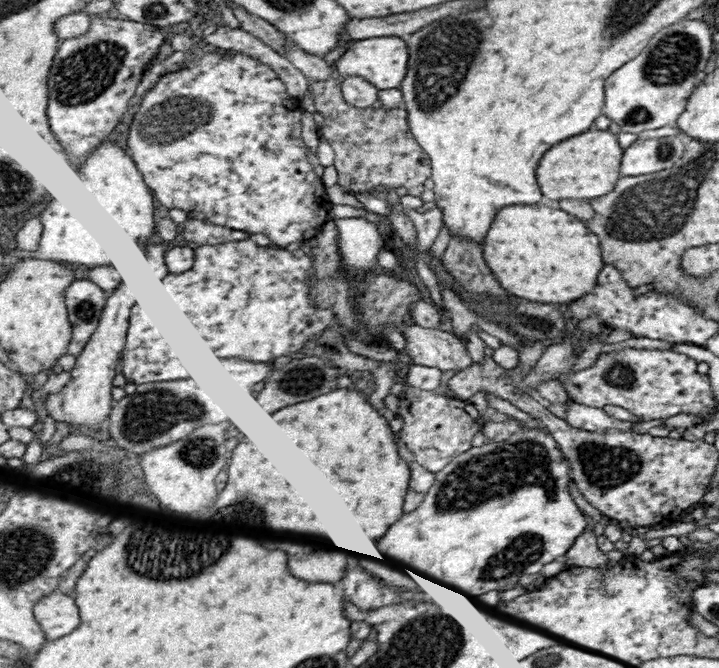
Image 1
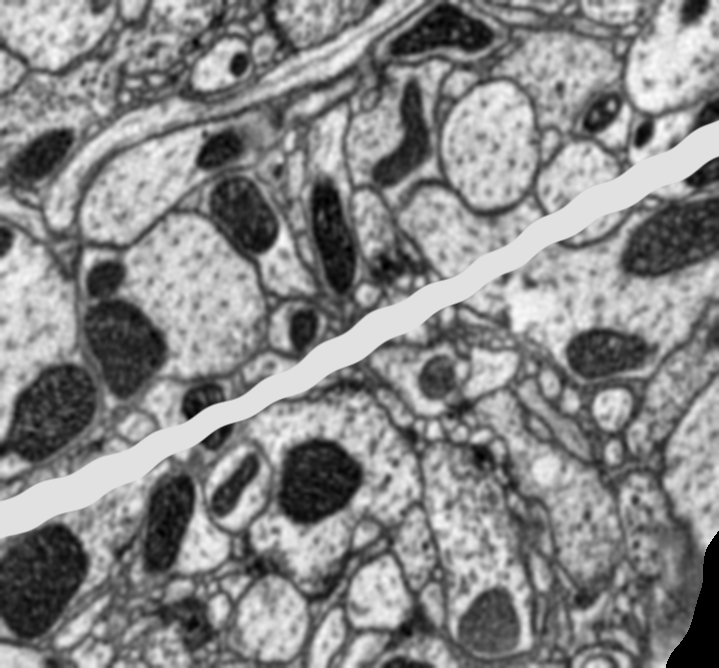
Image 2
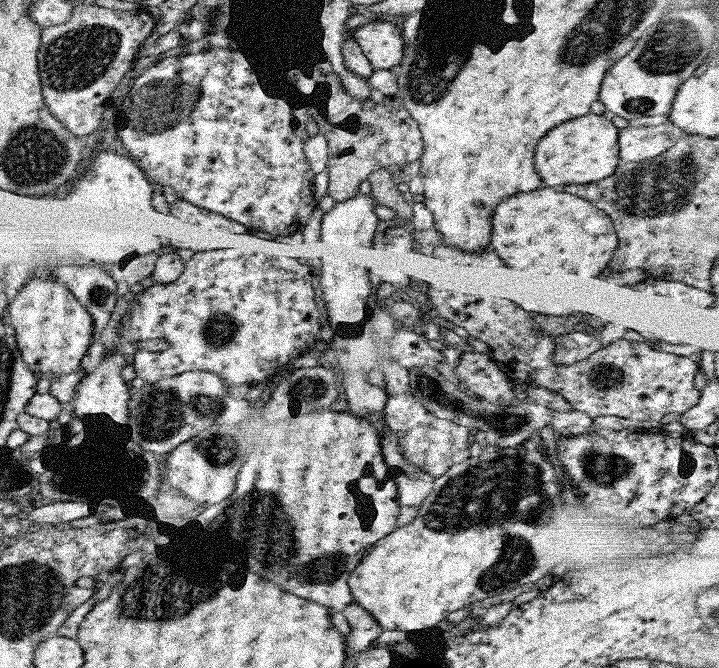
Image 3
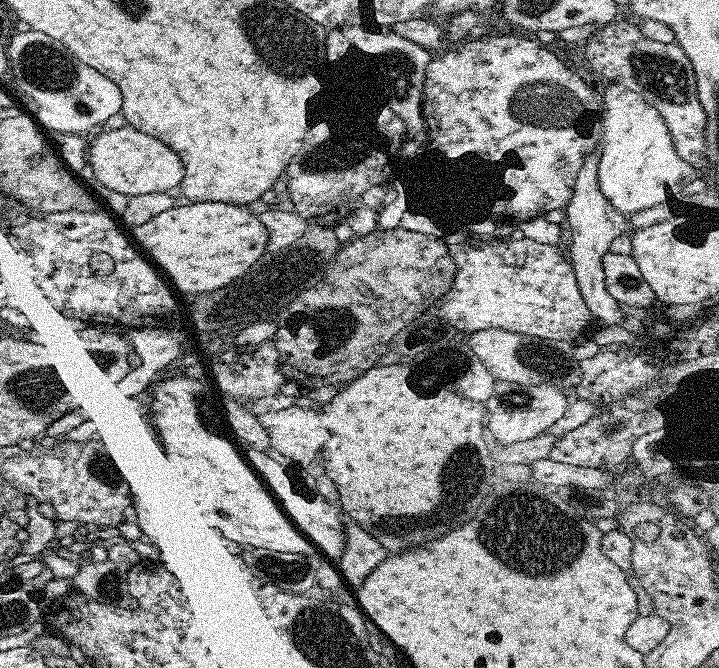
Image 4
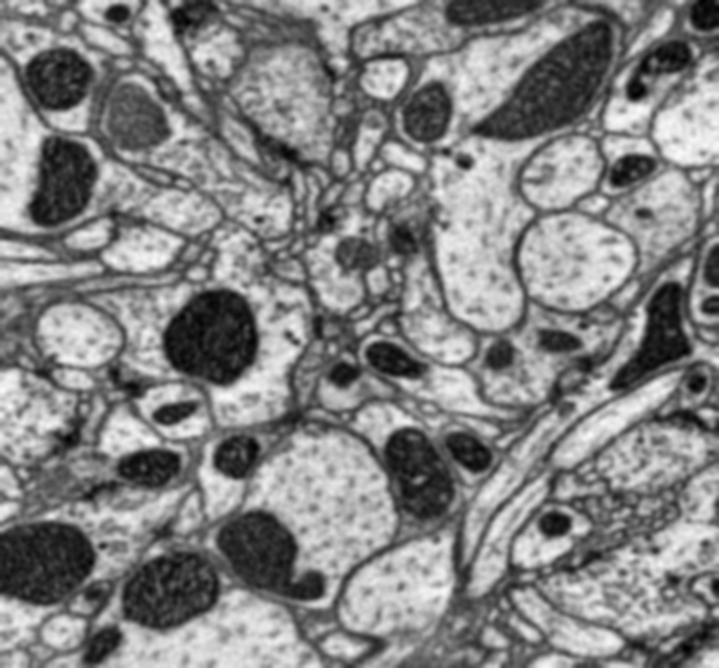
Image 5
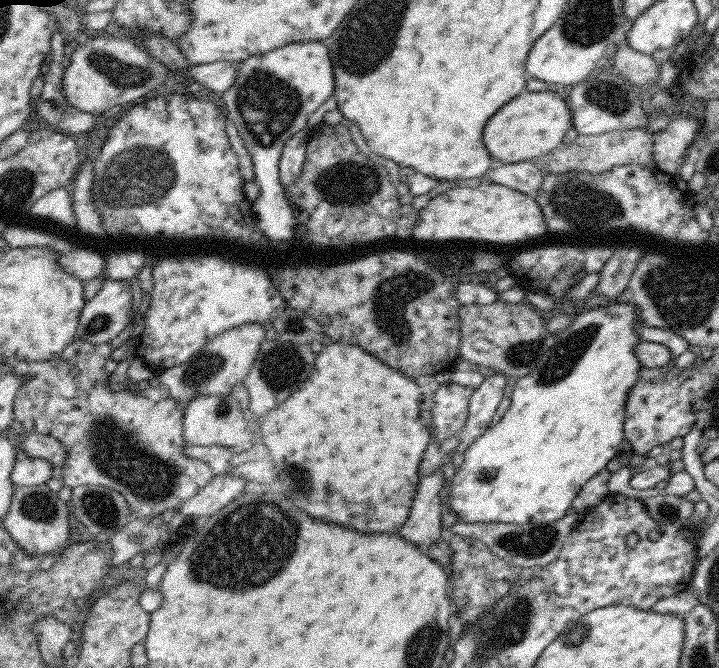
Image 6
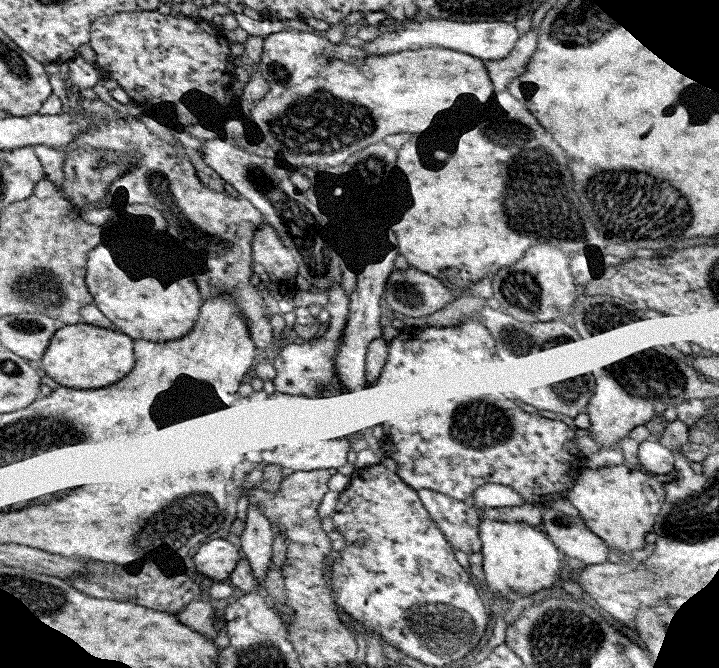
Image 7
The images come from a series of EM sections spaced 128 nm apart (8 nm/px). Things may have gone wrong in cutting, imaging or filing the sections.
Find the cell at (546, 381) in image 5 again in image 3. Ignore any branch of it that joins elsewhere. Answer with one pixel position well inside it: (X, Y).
(634, 381)

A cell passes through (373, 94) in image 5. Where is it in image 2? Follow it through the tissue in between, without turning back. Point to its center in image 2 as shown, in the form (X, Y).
(611, 409)

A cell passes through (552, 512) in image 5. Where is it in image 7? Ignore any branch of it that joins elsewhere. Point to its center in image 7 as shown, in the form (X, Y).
(324, 100)

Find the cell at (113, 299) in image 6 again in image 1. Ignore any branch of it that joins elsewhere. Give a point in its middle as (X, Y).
(87, 302)

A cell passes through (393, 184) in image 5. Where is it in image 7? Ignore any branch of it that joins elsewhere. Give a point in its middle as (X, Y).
(295, 451)

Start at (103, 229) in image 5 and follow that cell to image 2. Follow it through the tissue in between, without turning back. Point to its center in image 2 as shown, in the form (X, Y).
(367, 643)

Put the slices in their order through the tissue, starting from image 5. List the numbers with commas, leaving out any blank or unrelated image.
5, 2, 7, 3, 1, 4, 6

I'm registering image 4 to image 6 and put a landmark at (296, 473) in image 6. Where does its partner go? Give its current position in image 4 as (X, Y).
(462, 463)

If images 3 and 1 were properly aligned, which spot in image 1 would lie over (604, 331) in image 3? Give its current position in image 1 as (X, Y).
(607, 323)

